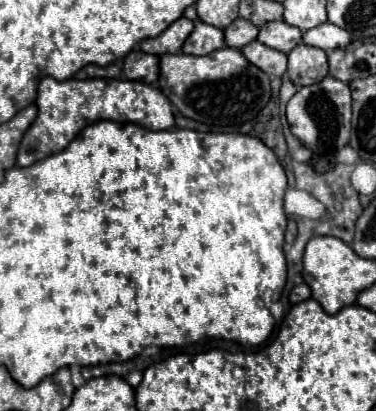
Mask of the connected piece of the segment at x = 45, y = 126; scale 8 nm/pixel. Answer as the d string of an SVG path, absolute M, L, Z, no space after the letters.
M51 76L41 78L39 94L37 94L39 114L35 122L25 132L19 152L17 166L31 166L51 154L61 152L67 144L77 136L81 128L93 124L97 120L113 120L113 122L133 122L147 130L167 130L173 128L173 112L171 102L161 94L161 90L123 78L87 78L87 80L55 80Z

